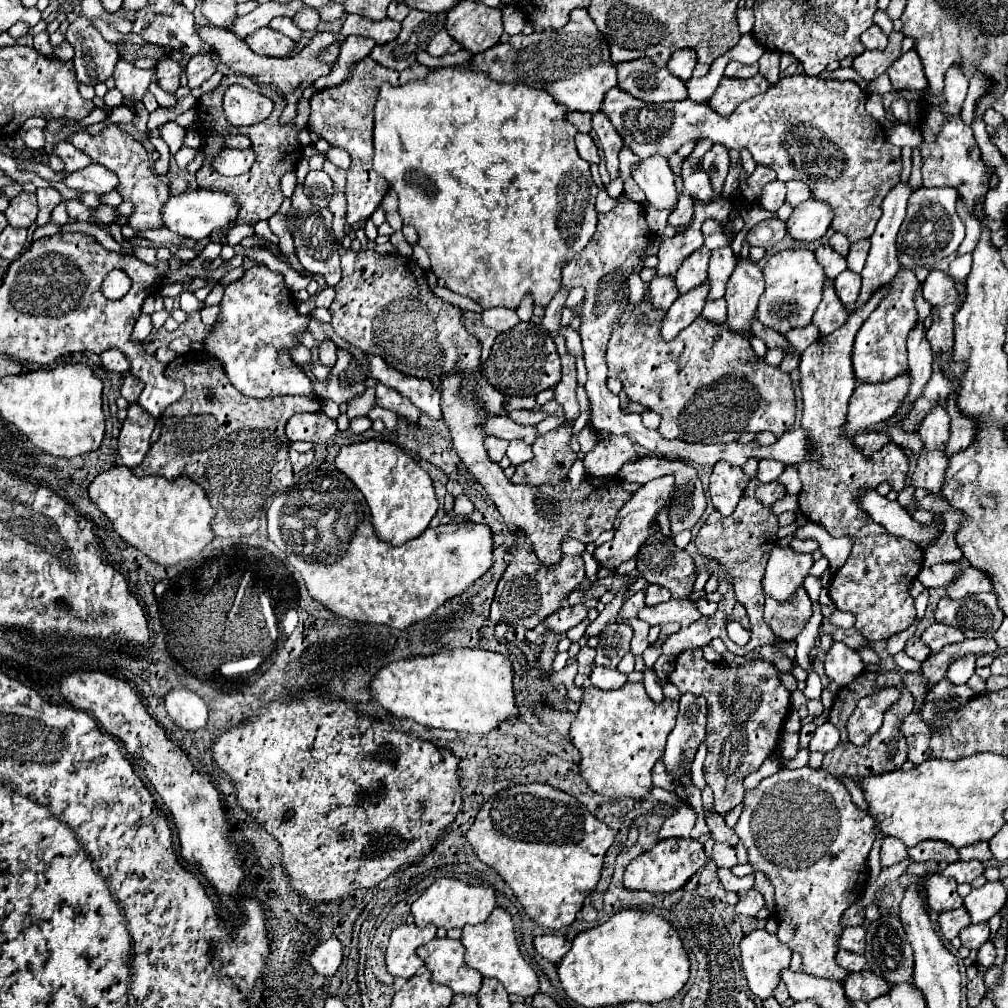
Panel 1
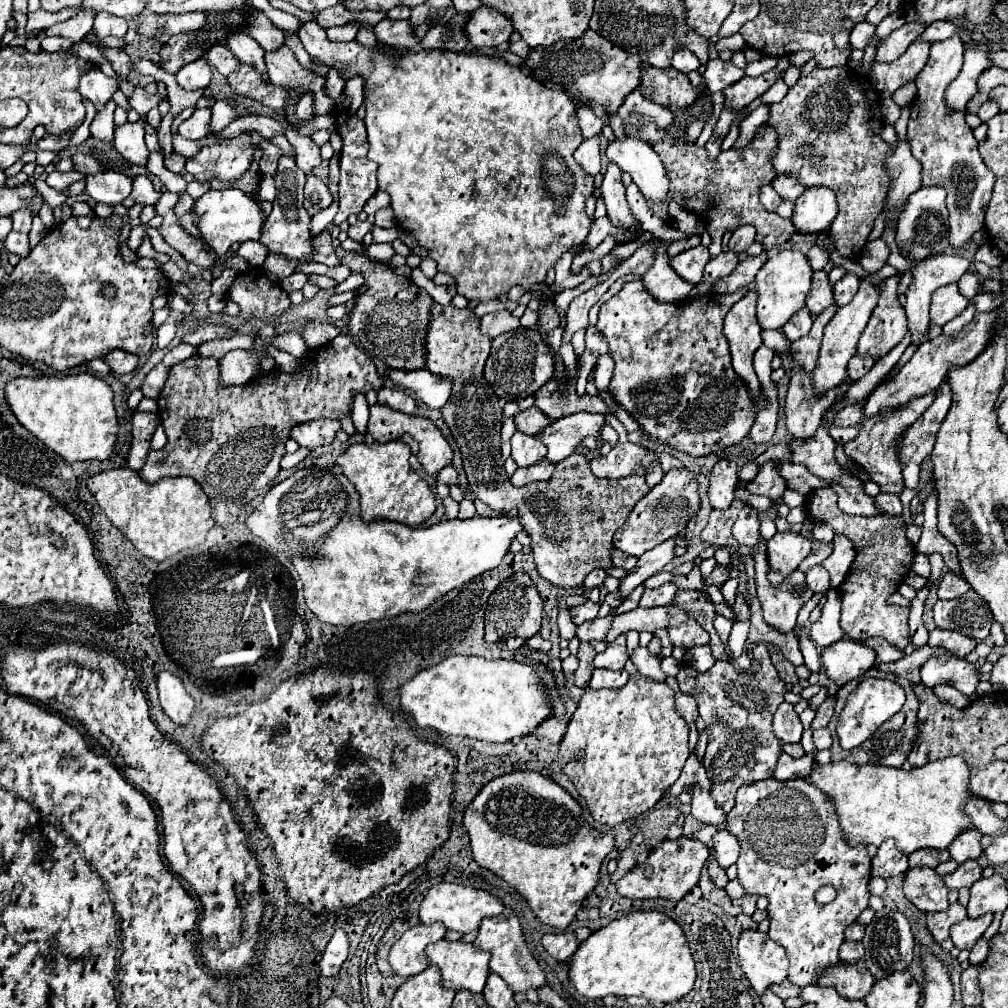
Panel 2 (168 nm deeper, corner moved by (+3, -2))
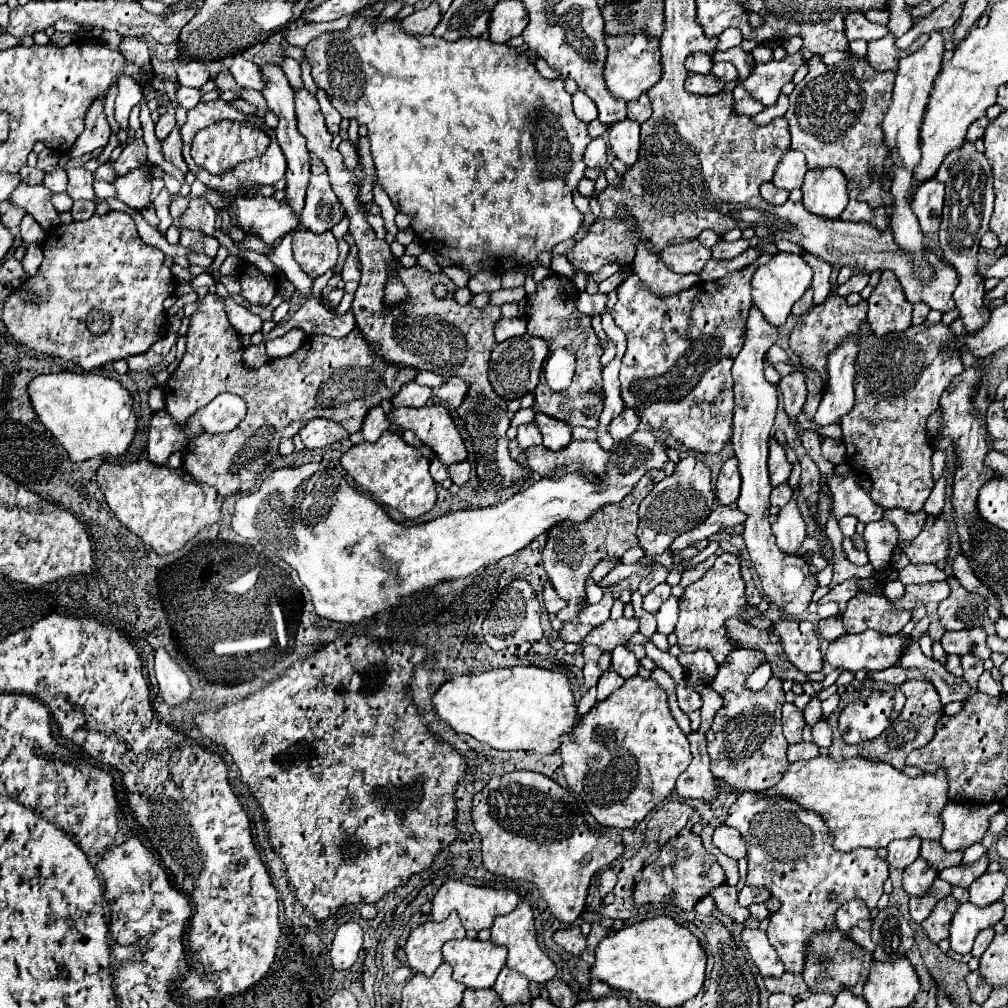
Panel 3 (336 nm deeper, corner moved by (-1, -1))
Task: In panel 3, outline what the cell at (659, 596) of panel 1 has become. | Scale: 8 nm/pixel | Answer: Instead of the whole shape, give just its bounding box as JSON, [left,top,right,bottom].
[643,584,671,612]

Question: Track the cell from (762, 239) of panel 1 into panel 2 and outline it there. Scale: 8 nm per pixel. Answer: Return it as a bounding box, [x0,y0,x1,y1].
[729,225,755,253]

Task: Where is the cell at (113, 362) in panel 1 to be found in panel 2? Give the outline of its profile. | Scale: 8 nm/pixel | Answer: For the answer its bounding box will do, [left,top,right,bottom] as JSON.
[105,349,139,375]

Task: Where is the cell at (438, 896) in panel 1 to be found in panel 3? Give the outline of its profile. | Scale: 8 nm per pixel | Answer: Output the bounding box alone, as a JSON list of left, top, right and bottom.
[431,880,519,932]

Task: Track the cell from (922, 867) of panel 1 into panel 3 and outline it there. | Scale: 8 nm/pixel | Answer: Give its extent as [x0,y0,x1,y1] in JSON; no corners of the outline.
[961,844,987,864]

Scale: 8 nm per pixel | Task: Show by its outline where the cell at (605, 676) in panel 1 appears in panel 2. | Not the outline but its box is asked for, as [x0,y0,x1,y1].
[589,669,629,689]

